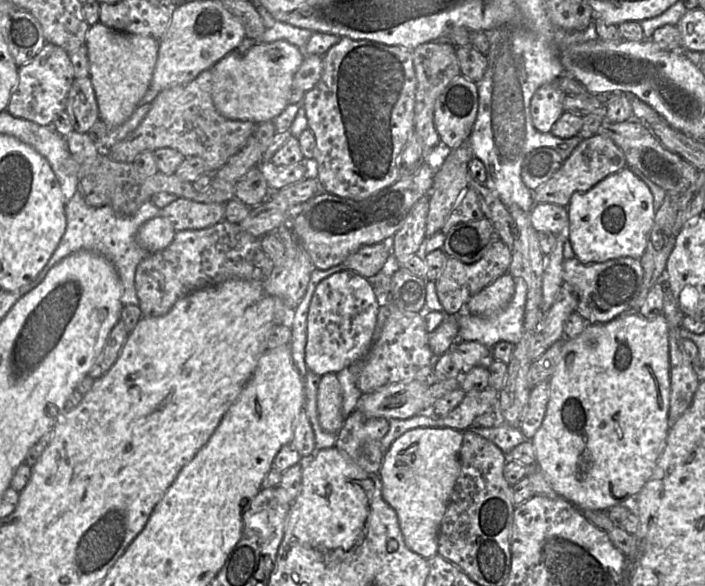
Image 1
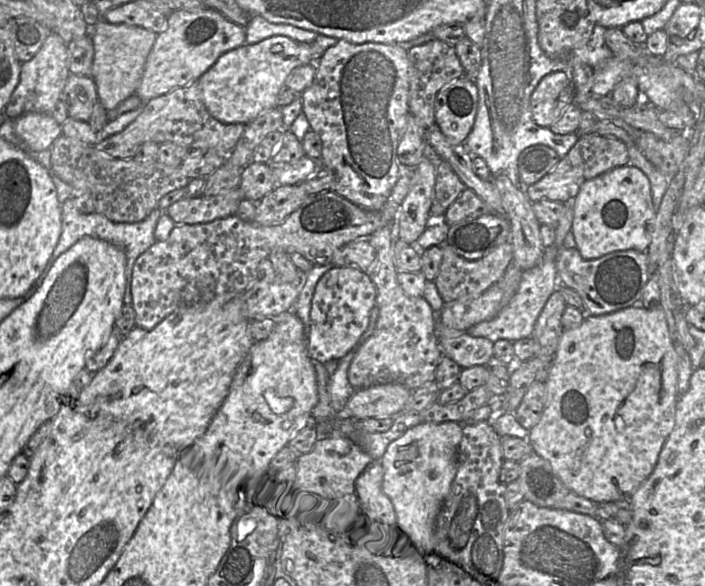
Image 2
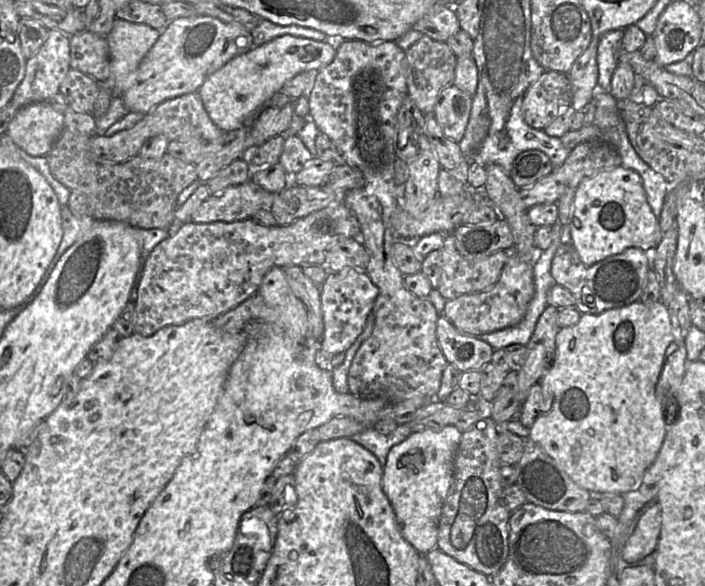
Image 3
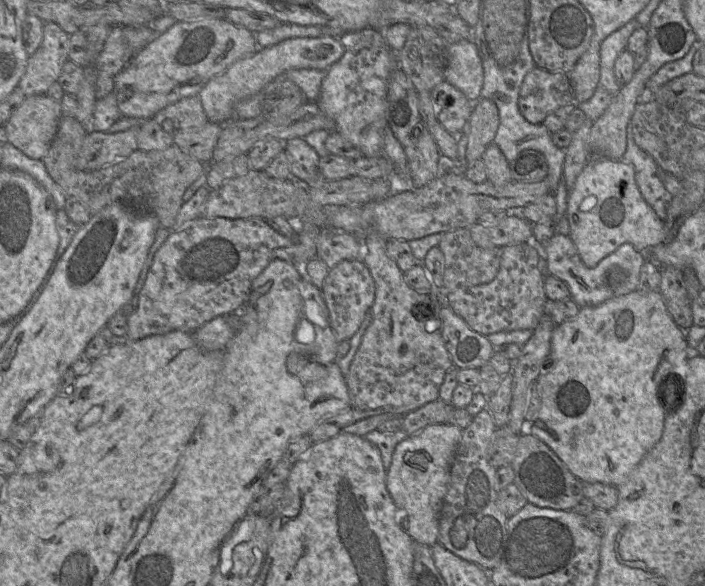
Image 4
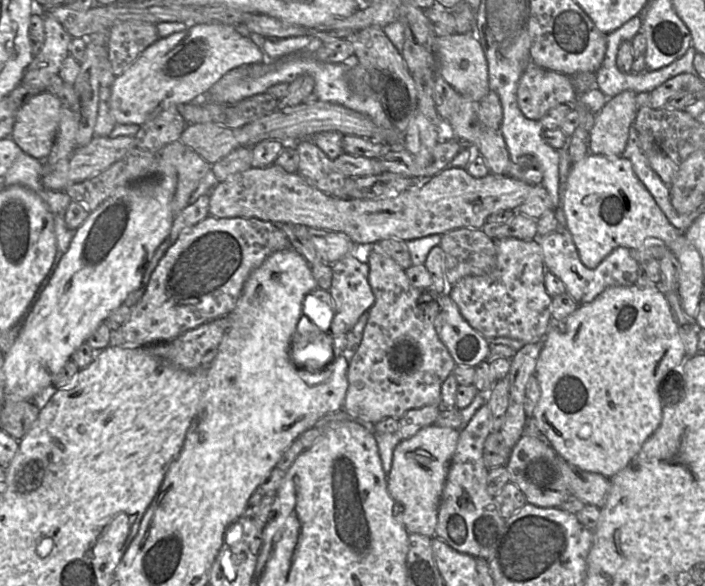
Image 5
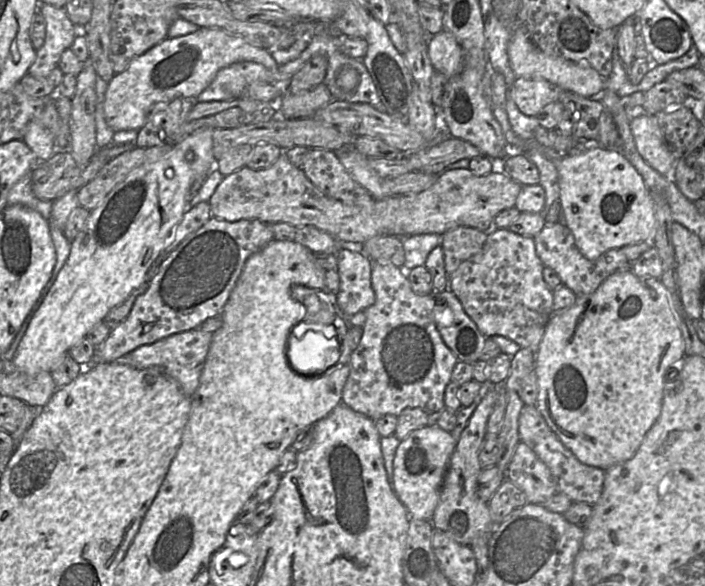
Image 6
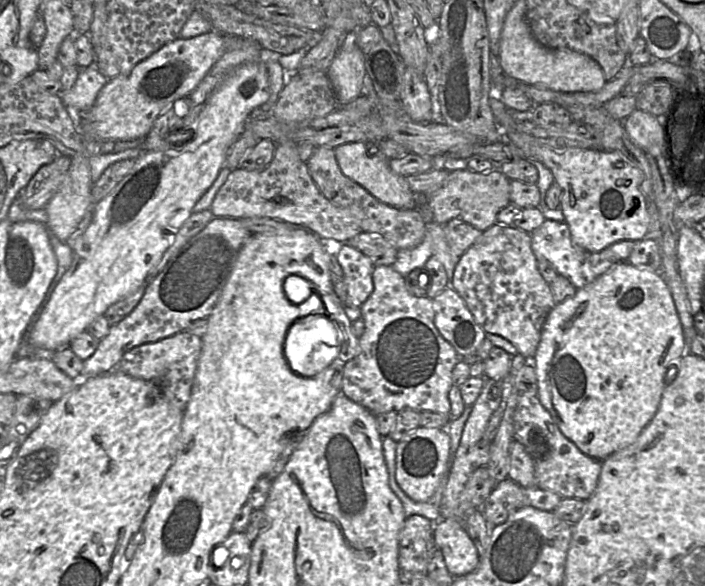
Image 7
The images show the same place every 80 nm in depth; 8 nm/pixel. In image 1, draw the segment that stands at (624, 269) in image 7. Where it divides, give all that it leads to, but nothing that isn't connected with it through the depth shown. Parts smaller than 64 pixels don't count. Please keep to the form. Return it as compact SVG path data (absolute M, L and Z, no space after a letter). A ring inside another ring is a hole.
M628 311L606 323L587 323L584 330L575 338L566 339L561 352L561 360L554 373L548 379L550 397L541 427L531 439L536 453L538 468L547 482L561 497L580 510L606 510L627 498L636 498L652 478L664 450L668 428L668 410L670 403L670 355L669 327L664 315L647 319L638 311Z

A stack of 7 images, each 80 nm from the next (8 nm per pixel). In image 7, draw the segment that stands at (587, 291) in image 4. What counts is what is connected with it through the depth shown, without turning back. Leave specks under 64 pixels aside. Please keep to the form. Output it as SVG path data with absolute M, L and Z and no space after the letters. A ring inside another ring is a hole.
M545 219L540 227L531 233L531 249L537 260L548 261L558 275L567 278L577 289L592 283L608 272L613 265L621 262L609 248L599 253L592 253L581 248L573 242L568 225L565 222L550 219Z

